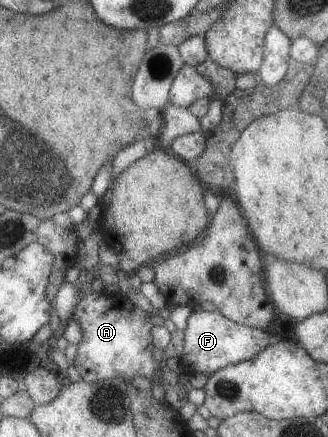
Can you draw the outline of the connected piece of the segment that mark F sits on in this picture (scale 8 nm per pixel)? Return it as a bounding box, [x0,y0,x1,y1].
[175,309,269,376]

